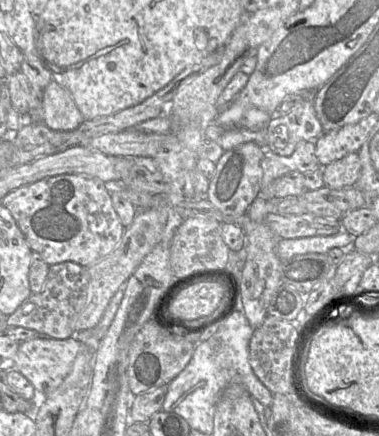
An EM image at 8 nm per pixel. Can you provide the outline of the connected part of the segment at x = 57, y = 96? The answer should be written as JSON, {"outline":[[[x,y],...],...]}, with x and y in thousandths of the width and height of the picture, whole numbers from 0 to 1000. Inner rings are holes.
{"outline":[[[137,183],[113,204],[108,280],[145,300],[187,300],[203,296],[219,278],[187,216]]]}

